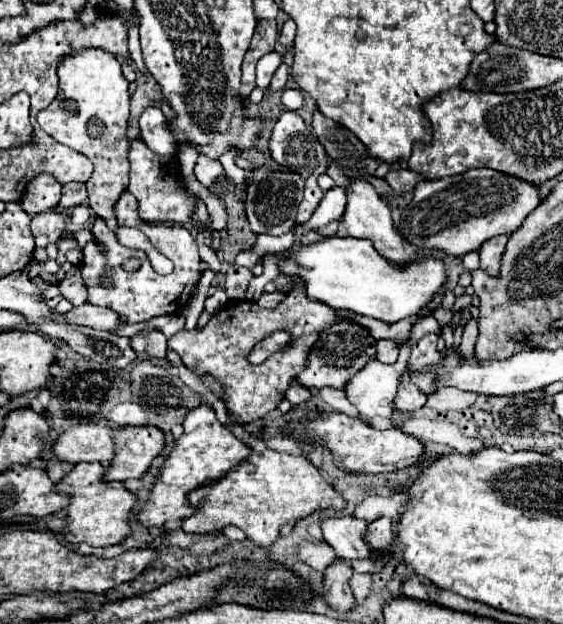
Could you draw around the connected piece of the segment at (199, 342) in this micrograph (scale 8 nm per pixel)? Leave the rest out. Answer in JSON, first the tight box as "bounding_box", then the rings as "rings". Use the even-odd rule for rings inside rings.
{"bounding_box":[169,284,339,424],"rings":[[[299,284],[287,294],[287,298],[275,310],[257,308],[255,302],[247,300],[227,302],[223,310],[211,316],[209,324],[203,330],[189,330],[189,332],[181,330],[173,338],[169,338],[169,348],[173,348],[181,356],[183,364],[189,370],[193,370],[199,376],[207,372],[223,384],[223,402],[227,412],[233,414],[231,422],[251,424],[277,408],[277,404],[283,400],[285,390],[289,388],[289,382],[293,382],[295,376],[307,364],[307,356],[319,332],[333,326],[337,318],[339,318],[337,312],[327,304],[309,300],[305,296],[303,284]],[[275,330],[289,332],[293,336],[293,344],[287,350],[267,358],[261,366],[251,366],[247,362],[247,354],[257,342],[261,342]]]}

